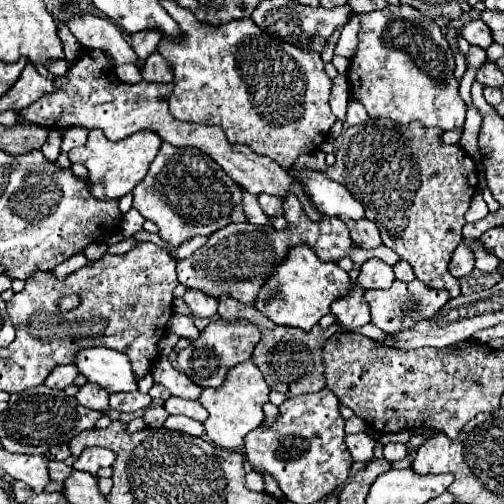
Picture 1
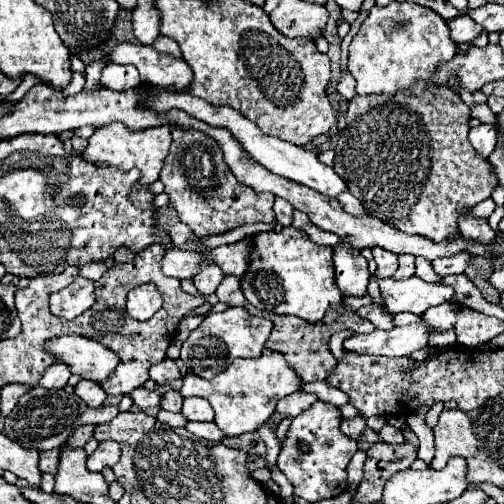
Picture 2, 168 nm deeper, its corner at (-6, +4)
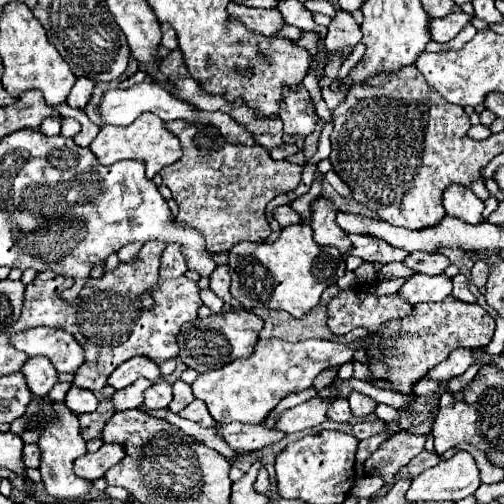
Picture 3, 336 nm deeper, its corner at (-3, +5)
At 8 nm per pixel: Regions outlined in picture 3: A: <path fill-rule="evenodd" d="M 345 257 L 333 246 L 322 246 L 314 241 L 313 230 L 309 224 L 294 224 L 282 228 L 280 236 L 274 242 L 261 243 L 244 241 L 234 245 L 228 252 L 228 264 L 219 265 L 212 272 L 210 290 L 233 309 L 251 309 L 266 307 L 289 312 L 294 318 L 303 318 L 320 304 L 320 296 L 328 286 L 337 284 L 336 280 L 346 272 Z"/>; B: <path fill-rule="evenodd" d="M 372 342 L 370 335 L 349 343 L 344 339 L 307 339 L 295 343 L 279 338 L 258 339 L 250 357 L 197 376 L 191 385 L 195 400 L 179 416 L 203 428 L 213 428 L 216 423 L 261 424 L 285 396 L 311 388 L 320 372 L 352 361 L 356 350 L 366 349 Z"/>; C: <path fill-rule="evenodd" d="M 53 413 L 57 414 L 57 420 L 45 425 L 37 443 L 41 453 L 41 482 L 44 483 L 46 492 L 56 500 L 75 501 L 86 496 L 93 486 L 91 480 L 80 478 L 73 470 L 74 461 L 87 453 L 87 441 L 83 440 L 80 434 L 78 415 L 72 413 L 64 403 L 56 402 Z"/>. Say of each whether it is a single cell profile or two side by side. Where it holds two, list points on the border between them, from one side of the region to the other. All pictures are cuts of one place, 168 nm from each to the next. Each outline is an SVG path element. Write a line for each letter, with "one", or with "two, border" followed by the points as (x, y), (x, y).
A: two, border (228, 265), (230, 272), (228, 291), (243, 308)
B: two, border (195, 399), (201, 399), (204, 402), (207, 412), (217, 422)
C: one

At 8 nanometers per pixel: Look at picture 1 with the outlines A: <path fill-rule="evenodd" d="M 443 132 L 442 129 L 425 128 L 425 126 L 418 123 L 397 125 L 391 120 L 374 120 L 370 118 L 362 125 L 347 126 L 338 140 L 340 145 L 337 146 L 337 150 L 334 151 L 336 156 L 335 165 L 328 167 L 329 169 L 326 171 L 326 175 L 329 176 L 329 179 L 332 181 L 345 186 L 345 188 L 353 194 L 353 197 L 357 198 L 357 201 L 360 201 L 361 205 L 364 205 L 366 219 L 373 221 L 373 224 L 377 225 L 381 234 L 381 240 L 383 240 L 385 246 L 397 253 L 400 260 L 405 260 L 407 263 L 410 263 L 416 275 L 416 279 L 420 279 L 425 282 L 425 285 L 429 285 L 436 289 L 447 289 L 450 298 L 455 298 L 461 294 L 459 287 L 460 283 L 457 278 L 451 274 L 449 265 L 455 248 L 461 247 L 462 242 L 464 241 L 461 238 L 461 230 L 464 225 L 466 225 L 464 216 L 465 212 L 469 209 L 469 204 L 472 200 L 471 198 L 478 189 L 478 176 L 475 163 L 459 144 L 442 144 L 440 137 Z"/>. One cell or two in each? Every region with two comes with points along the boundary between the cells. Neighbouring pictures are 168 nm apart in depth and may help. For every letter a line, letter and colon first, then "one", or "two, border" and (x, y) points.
A: one

